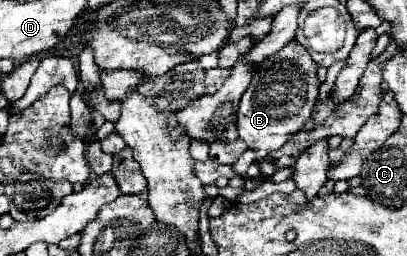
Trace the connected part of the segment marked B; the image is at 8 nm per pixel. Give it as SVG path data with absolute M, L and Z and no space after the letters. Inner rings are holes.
M297 41L287 43L281 51L261 61L247 91L241 97L237 111L237 133L255 151L255 163L259 165L271 151L283 147L295 133L299 133L317 103L319 79L317 63L307 55Z

